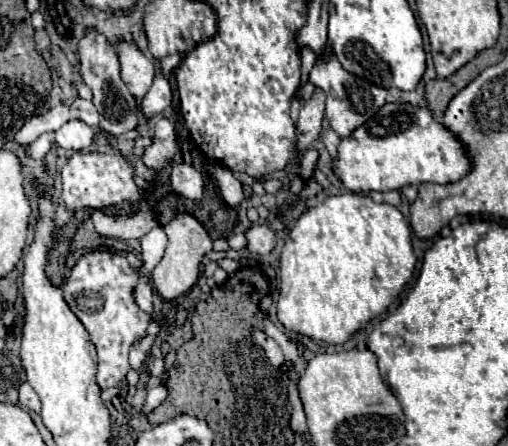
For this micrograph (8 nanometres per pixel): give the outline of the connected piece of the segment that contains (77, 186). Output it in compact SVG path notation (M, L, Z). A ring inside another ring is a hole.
M76 151L62 167L62 201L66 209L76 211L82 207L104 209L112 205L130 203L132 207L140 201L140 187L134 183L134 167L120 153L100 151Z

